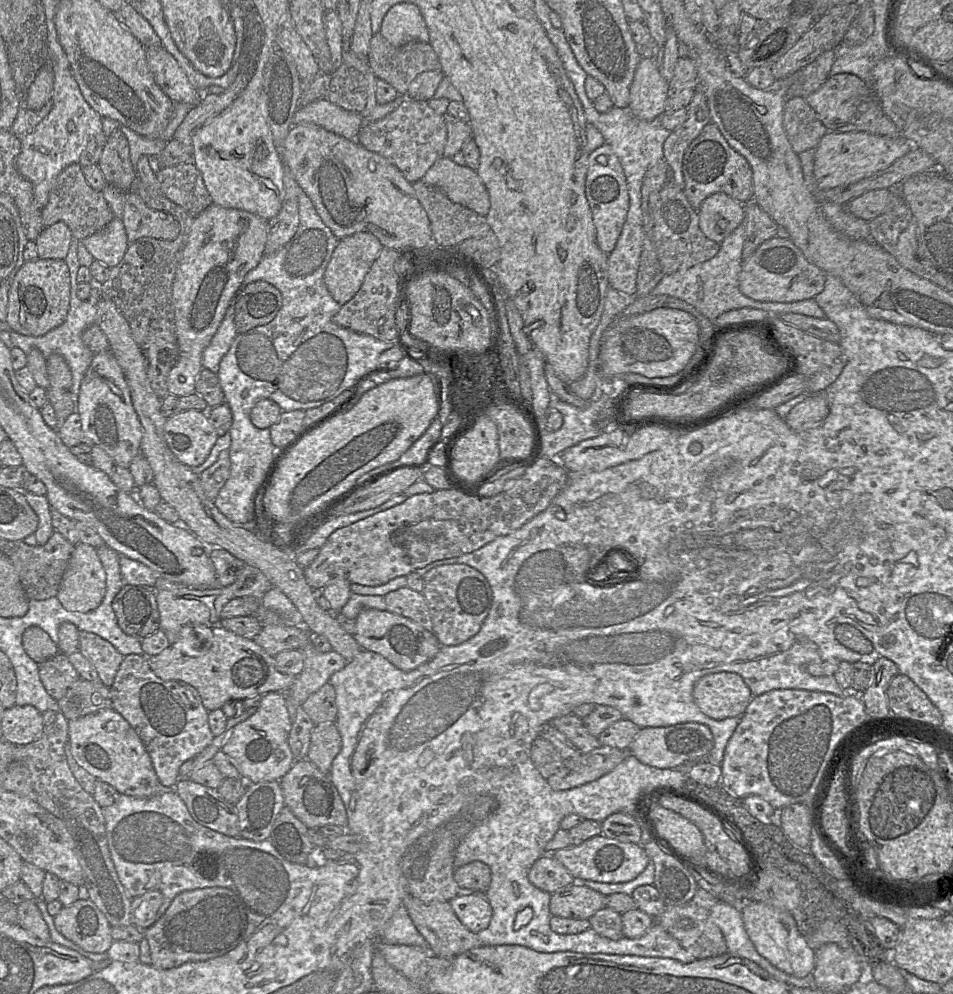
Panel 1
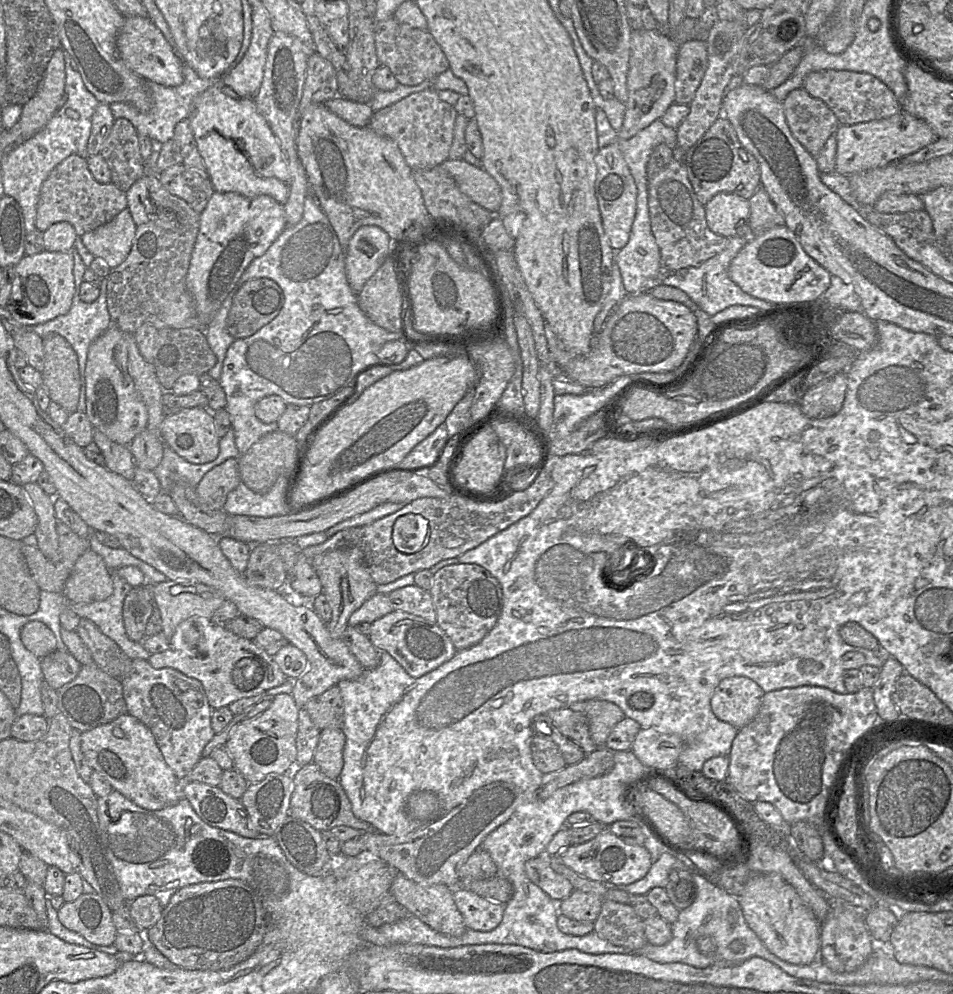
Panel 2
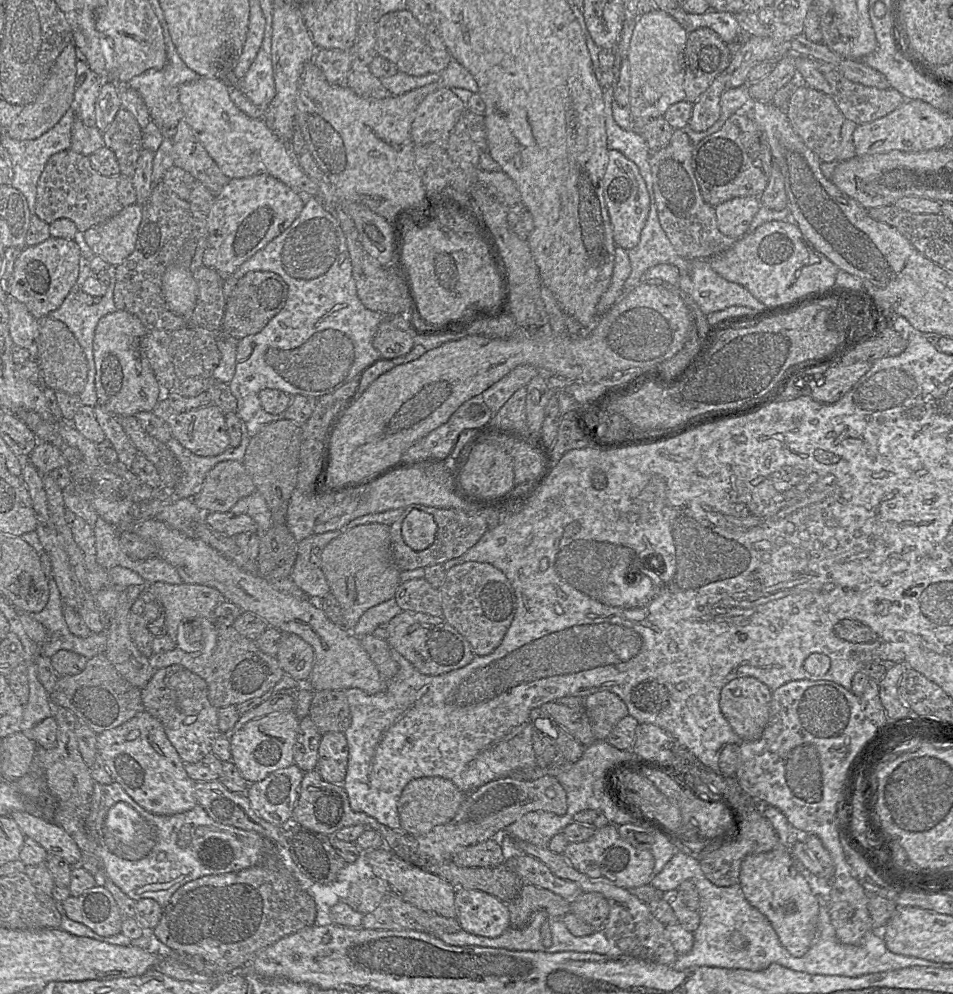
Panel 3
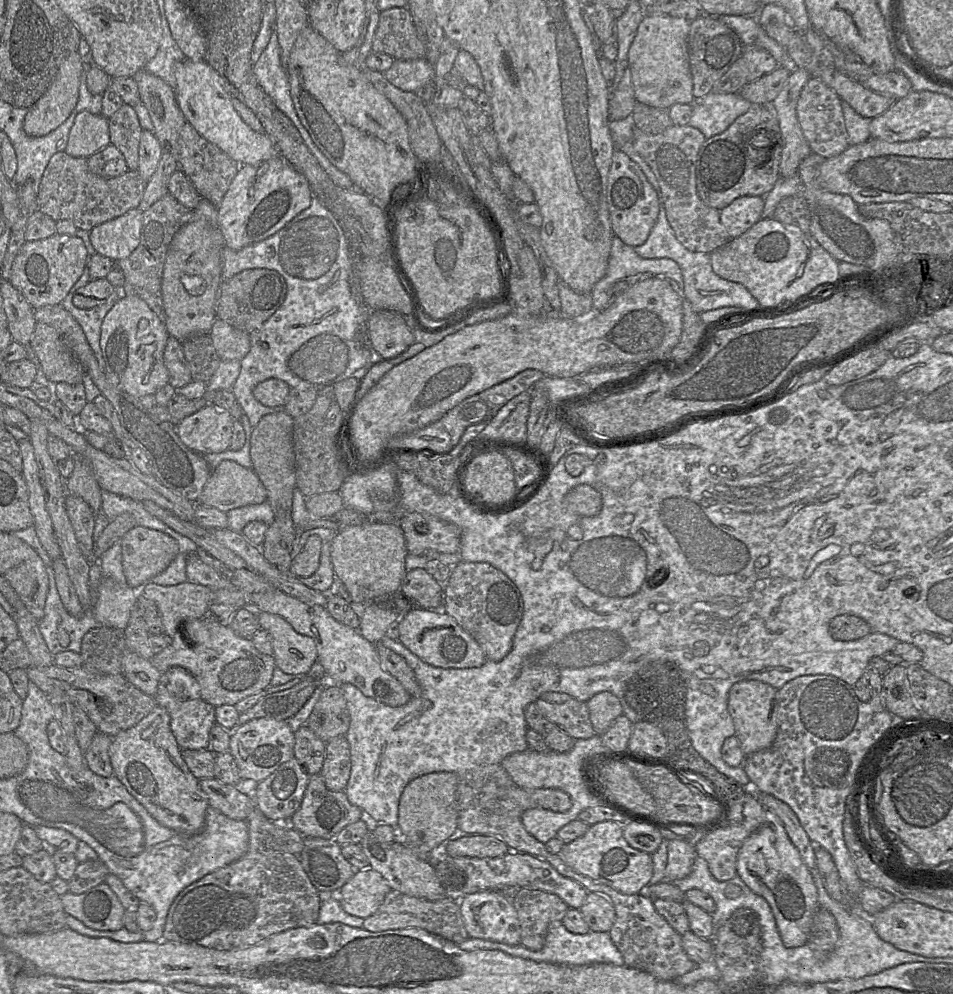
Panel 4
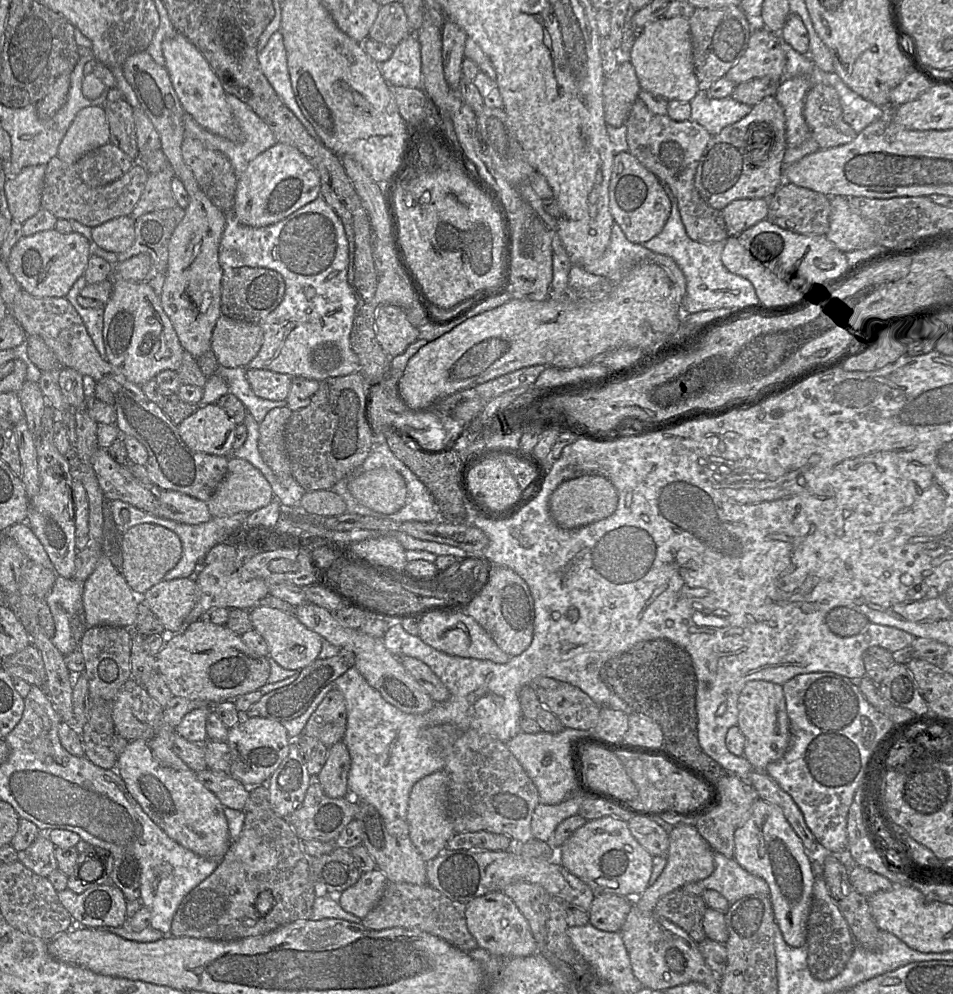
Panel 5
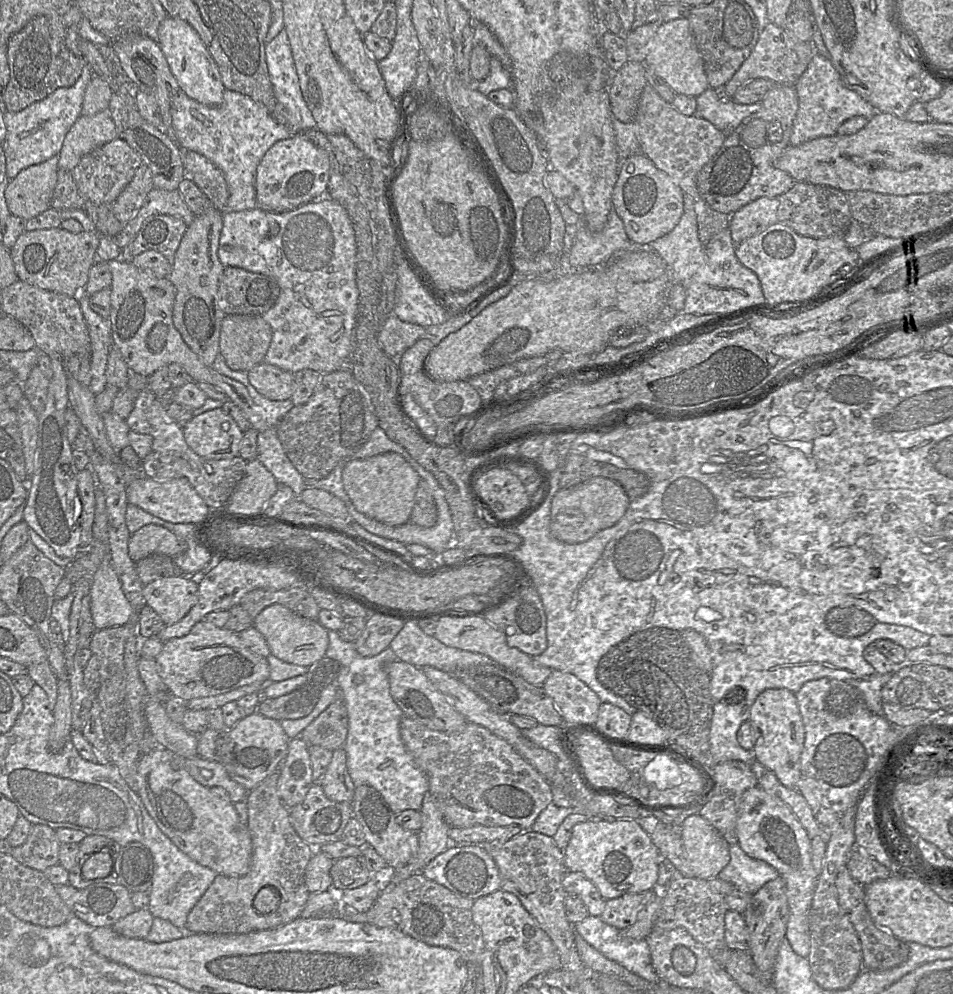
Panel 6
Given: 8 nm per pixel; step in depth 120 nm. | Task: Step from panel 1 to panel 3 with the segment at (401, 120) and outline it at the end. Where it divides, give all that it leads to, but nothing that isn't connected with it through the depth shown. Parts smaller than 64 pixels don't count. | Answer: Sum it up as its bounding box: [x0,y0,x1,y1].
[411,88,466,149]

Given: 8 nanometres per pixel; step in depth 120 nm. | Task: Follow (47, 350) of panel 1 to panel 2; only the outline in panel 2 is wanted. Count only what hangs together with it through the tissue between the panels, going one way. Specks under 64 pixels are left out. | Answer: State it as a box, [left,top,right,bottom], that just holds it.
[25,247,112,412]

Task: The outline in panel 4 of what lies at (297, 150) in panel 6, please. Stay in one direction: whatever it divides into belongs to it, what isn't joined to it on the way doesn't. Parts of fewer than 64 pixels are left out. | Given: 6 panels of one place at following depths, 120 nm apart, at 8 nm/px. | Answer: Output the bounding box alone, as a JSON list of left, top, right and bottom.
[217,155,313,250]

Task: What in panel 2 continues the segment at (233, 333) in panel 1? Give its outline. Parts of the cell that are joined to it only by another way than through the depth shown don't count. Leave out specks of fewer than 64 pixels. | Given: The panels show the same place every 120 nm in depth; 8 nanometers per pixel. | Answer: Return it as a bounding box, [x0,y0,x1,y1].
[205,285,241,381]

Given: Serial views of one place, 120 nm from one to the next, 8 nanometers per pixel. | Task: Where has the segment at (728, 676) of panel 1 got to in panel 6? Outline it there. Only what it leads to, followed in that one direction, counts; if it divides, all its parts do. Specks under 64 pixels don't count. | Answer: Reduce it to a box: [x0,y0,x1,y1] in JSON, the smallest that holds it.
[748,688,805,789]

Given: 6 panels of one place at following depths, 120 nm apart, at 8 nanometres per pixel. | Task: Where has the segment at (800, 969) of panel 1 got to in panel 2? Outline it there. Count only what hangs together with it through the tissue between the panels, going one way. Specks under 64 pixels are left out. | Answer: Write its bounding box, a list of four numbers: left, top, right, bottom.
[738,875,821,965]

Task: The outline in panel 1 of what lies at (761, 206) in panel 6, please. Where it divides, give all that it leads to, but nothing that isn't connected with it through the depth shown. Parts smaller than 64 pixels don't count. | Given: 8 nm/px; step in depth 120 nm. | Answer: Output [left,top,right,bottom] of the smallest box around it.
[698,192,745,244]

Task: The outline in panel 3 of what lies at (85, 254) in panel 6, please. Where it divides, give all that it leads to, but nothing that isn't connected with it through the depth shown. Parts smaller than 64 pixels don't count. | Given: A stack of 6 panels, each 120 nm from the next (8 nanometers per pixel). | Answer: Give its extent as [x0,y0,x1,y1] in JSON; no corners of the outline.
[8,237,81,318]

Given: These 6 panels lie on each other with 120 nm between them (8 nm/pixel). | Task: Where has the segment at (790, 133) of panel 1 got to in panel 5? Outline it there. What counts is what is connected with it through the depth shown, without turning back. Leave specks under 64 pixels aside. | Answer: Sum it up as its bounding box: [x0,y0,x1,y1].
[803,84,857,149]

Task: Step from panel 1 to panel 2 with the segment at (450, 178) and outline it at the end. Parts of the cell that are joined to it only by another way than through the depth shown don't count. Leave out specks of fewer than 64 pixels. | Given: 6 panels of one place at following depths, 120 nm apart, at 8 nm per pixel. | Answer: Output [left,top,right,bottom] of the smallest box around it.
[441,159,502,214]

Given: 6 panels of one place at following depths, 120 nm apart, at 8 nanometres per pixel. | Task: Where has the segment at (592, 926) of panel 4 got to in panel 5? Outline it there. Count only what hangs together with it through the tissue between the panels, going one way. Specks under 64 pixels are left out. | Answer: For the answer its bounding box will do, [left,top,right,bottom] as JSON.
[588,894,633,931]

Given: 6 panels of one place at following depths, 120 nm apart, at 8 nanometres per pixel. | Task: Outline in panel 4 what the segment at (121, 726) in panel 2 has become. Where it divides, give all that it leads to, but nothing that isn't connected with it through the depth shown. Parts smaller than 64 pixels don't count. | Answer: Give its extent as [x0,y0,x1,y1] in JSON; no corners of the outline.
[109,705,209,835]

